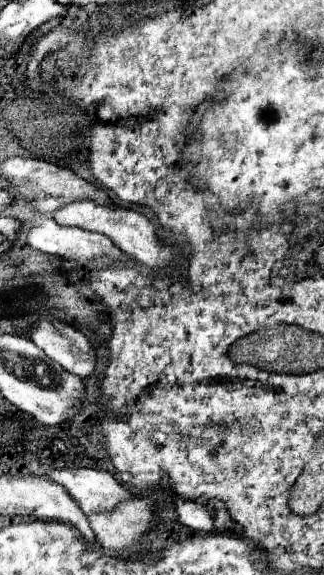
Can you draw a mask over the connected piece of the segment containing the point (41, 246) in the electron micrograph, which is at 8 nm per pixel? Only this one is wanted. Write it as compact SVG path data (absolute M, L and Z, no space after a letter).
M36 215L28 221L24 225L24 233L28 233L28 245L42 253L78 261L88 261L104 253L110 253L114 259L124 259L122 251L114 247L108 237L78 227L62 227L46 215Z

